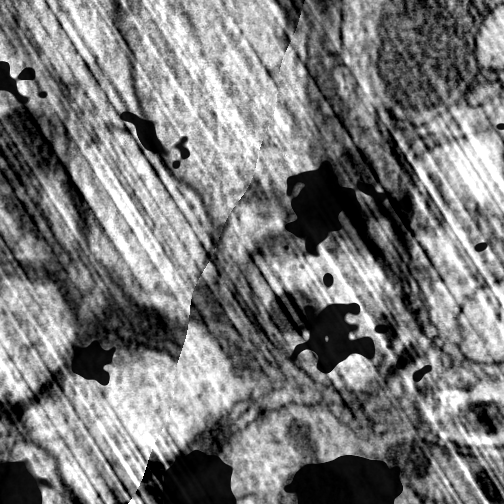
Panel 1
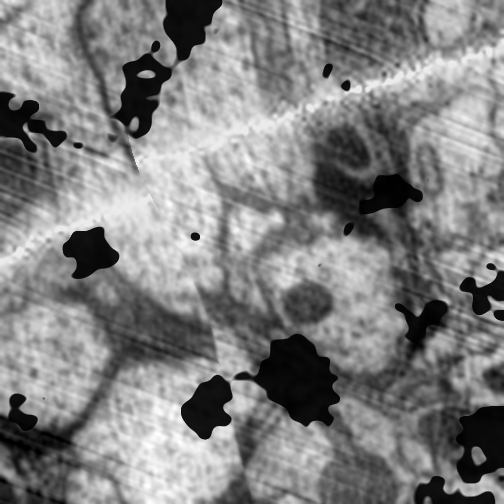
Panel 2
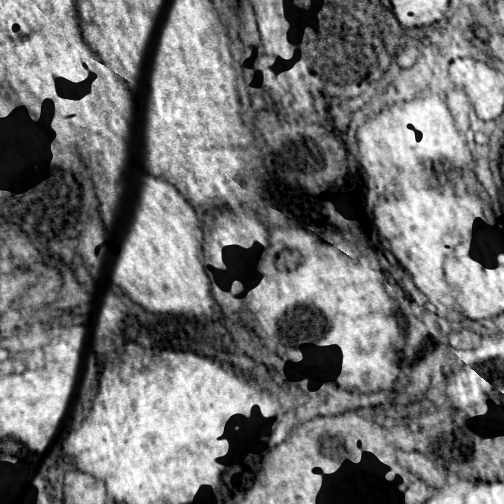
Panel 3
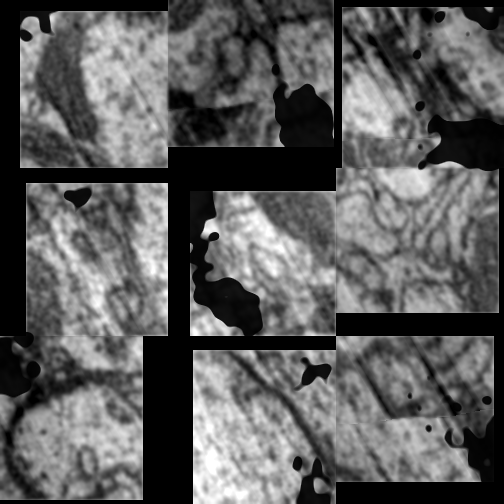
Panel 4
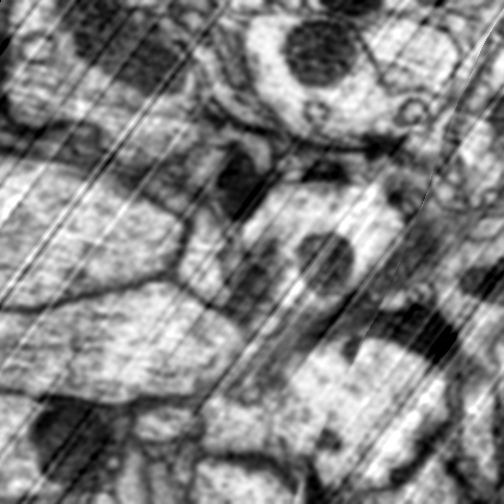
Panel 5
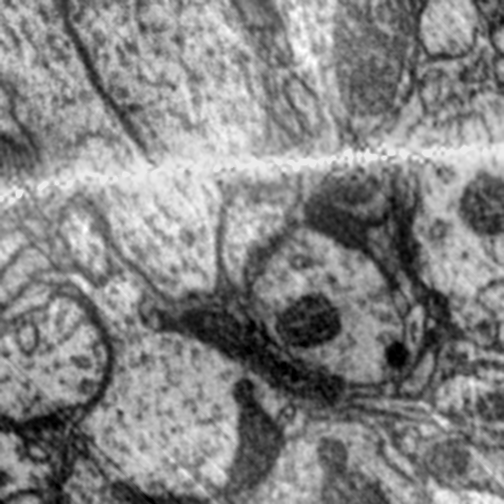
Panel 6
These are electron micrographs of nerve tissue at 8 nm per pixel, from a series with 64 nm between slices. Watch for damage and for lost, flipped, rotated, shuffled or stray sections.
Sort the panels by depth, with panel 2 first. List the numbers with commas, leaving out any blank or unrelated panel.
2, 1, 3, 6, 4, 5

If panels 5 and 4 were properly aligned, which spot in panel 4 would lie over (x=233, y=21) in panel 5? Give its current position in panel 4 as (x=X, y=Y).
(x=416, y=211)

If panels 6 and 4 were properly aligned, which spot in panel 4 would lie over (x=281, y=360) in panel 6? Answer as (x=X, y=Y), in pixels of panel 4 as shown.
(x=50, y=160)

